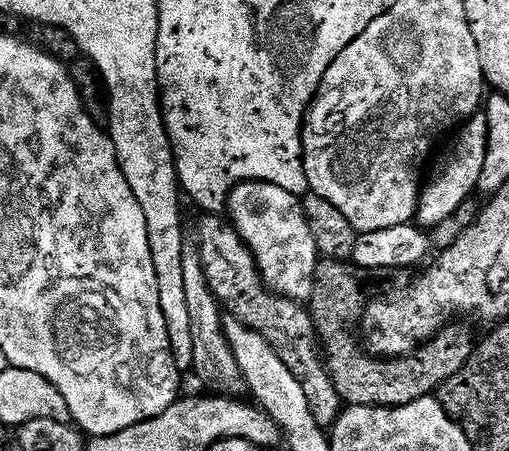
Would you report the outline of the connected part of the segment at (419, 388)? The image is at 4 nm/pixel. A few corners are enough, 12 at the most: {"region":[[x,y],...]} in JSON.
{"region":[[320,259],[310,312],[347,406],[434,397],[473,351],[452,322],[406,356],[368,355],[347,304],[369,300],[360,269]]}

